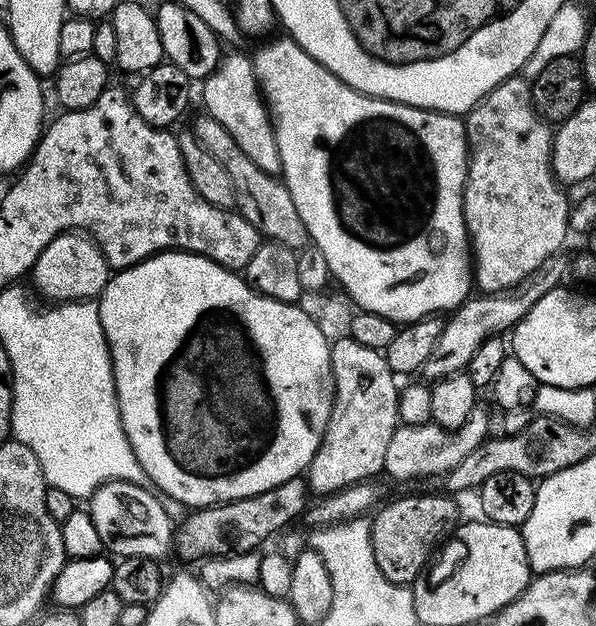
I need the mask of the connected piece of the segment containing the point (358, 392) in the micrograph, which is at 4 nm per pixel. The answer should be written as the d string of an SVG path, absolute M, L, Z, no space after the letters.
M350 335L330 344L332 409L318 450L306 469L308 487L323 498L351 484L371 481L384 472L386 449L400 424L398 380L383 352L361 346Z

